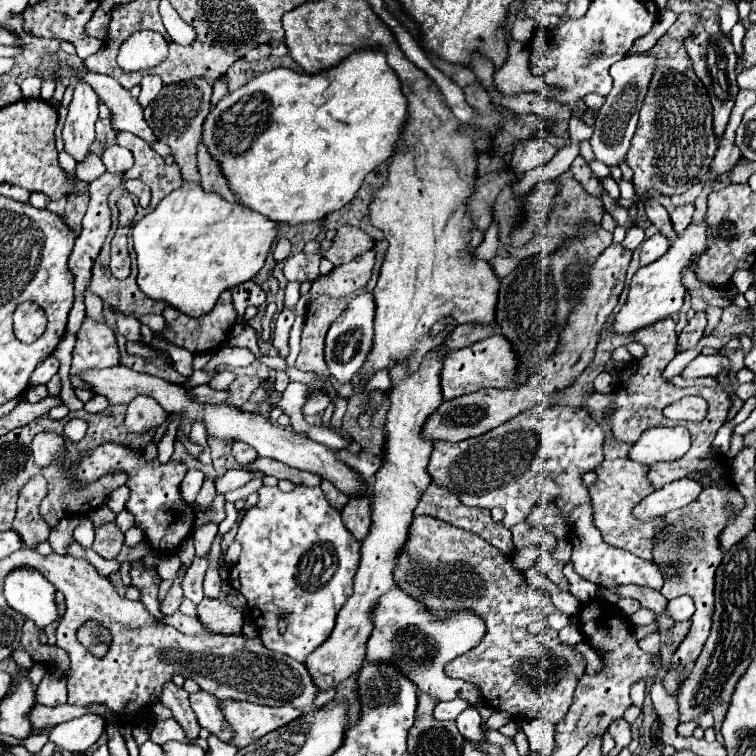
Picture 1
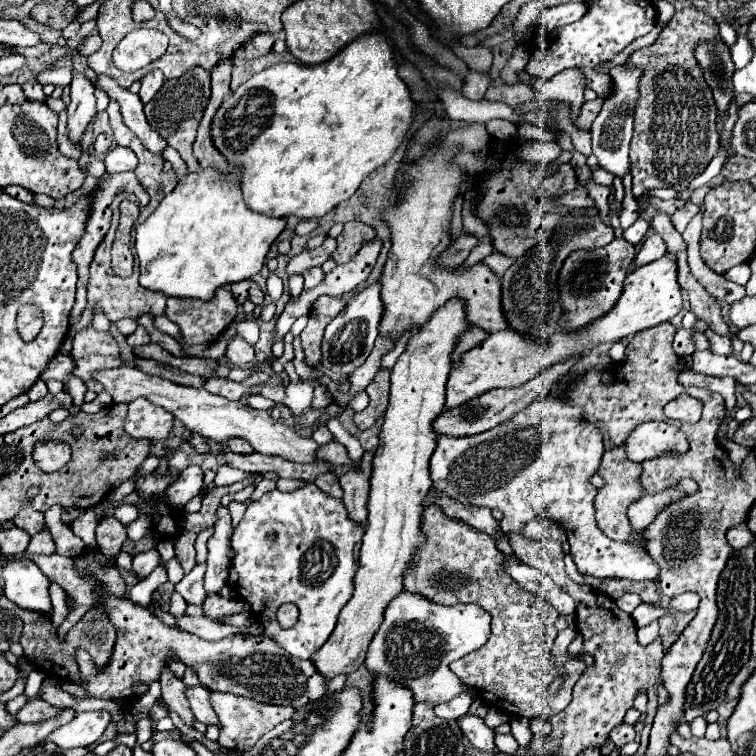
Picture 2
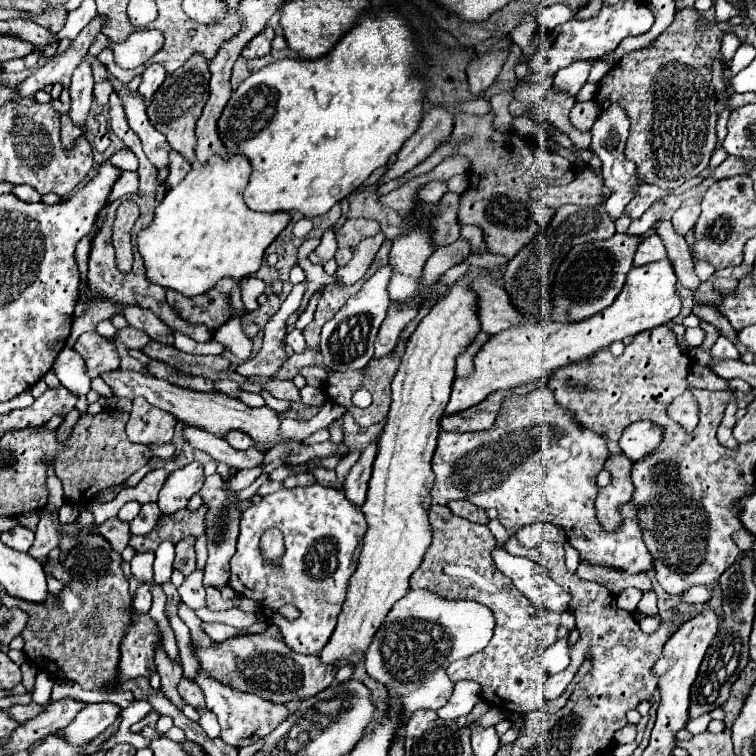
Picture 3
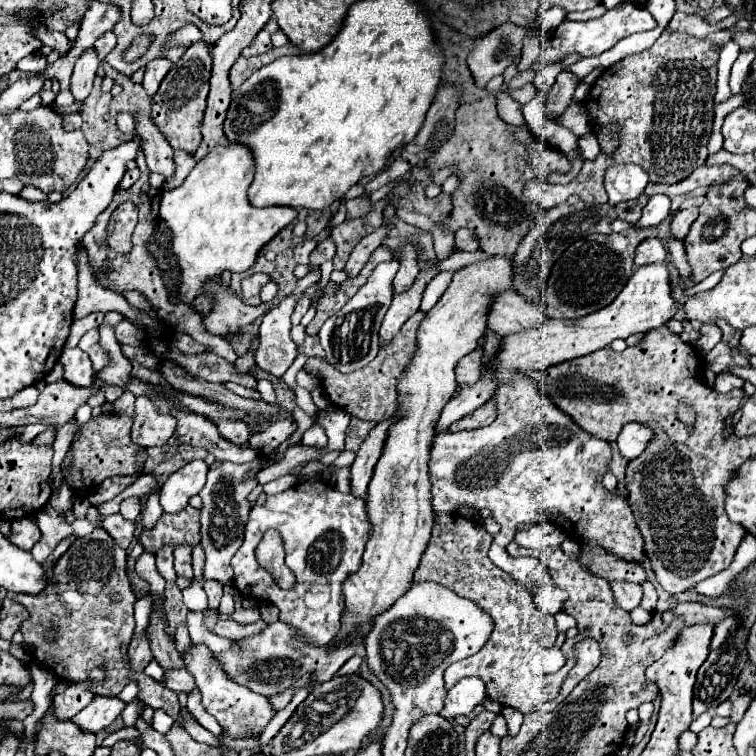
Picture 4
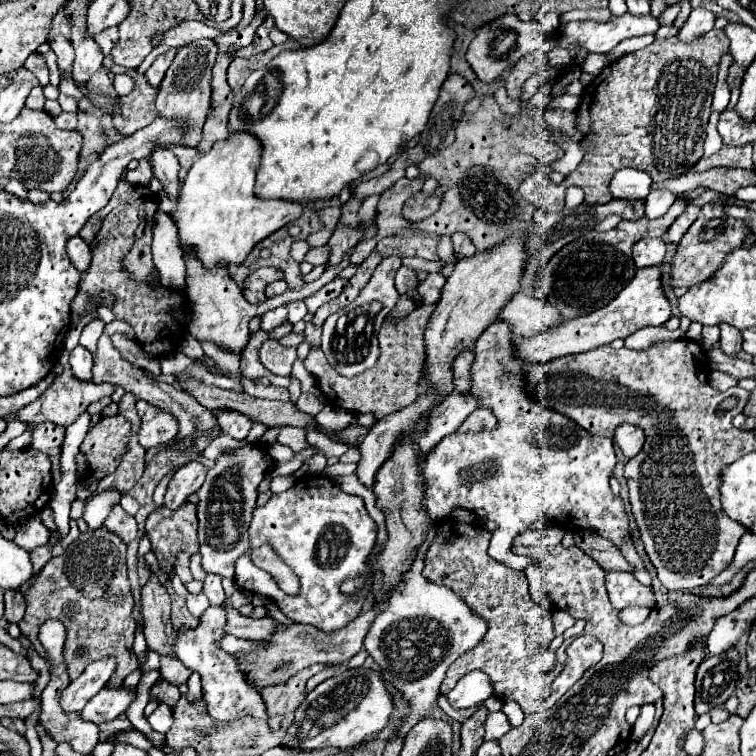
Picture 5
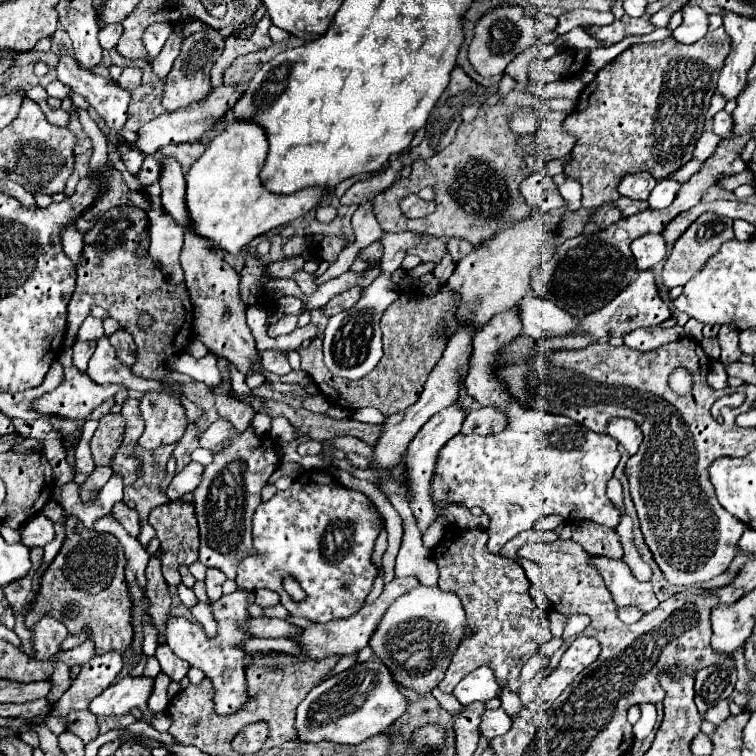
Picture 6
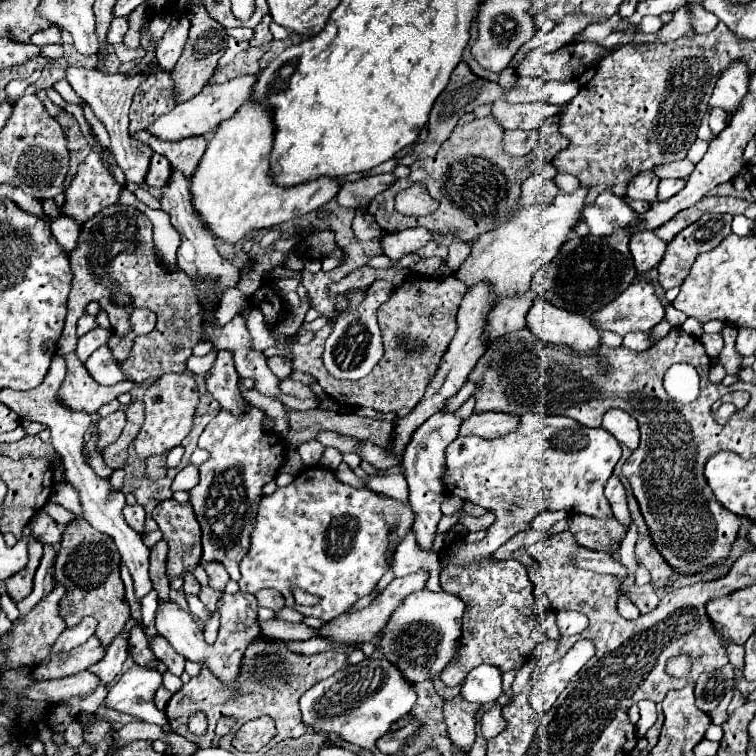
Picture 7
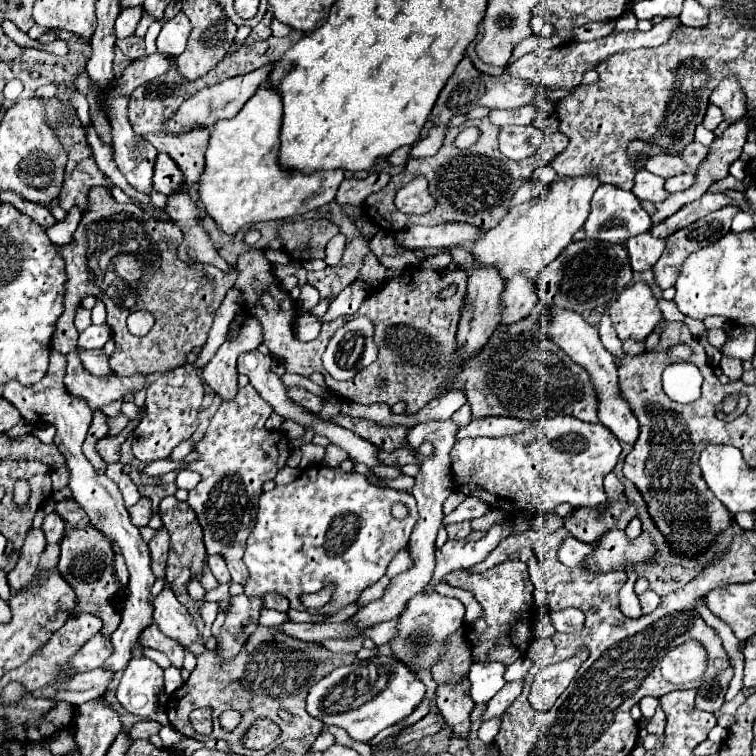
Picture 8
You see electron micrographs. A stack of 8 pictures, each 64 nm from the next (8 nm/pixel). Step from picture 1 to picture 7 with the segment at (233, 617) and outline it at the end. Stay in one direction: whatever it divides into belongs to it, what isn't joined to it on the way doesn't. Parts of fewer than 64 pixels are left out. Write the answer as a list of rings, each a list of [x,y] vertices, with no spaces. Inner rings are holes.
[[[210,562],[210,564],[206,564],[204,568],[206,568],[206,574],[208,574],[208,586],[210,586],[212,590],[224,590],[226,582],[230,580],[230,576],[228,576],[228,572],[222,568],[222,564]]]

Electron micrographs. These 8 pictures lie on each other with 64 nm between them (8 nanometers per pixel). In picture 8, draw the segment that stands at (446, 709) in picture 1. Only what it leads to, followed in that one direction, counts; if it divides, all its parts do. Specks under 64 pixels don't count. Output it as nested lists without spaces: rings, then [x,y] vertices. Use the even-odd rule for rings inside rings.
[[[484,662],[472,664],[468,680],[470,680],[470,696],[476,704],[486,704],[496,692],[506,684],[504,680],[506,666],[500,662]]]

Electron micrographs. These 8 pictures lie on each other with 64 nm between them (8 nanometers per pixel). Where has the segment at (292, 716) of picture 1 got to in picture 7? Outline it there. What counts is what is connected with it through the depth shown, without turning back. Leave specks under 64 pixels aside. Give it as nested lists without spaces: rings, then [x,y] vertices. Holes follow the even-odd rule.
[[[236,592],[236,594],[224,594],[222,600],[222,624],[220,624],[220,632],[218,632],[218,640],[210,646],[206,644],[200,626],[192,620],[190,612],[182,610],[178,604],[174,602],[160,602],[158,604],[158,612],[156,612],[156,628],[160,632],[160,636],[164,636],[172,648],[184,656],[190,662],[198,662],[202,666],[206,666],[220,682],[224,682],[226,688],[230,690],[238,690],[238,674],[240,674],[240,664],[242,664],[242,656],[246,646],[260,636],[260,628],[258,628],[258,618],[256,618],[256,596],[254,594],[244,594],[244,592]]]

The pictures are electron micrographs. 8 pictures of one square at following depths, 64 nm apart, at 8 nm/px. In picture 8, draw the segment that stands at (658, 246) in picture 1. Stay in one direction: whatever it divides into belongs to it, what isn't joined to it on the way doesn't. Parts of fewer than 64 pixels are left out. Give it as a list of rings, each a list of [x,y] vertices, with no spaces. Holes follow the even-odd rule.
[[[644,232],[644,234],[628,240],[626,248],[630,254],[632,270],[644,272],[644,270],[650,270],[656,264],[656,260],[662,256],[664,240],[654,238],[650,232]]]

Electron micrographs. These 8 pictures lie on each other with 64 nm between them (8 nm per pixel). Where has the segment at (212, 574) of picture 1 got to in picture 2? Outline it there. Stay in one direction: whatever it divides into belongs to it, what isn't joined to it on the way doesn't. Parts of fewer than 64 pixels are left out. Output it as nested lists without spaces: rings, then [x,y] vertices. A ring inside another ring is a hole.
[[[228,508],[218,510],[218,522],[214,524],[214,536],[208,542],[208,560],[206,560],[206,576],[204,576],[204,588],[208,594],[218,594],[228,580],[228,568],[230,568],[230,536],[232,536],[232,518]]]

